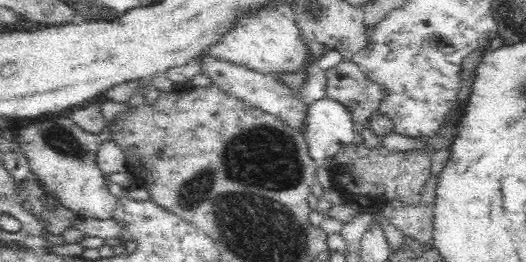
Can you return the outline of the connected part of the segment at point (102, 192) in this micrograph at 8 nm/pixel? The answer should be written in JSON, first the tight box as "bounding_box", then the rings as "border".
{"bounding_box":[17,117,118,219],"border":[[[70,117],[54,121],[40,121],[18,131],[17,142],[27,157],[31,173],[36,176],[47,193],[55,196],[66,208],[81,217],[110,219],[118,199],[110,194],[105,174],[96,166],[96,155],[100,146],[111,140],[112,129],[93,135],[76,126]]]}

